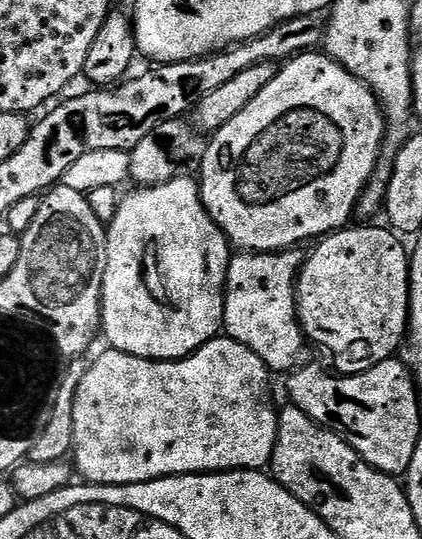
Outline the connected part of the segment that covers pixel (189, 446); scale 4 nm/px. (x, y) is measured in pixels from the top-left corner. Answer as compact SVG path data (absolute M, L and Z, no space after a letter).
M222 334L197 348L191 356L182 360L145 360L127 352L106 350L103 356L89 361L84 378L76 390L76 398L72 406L72 430L74 431L74 447L72 464L83 481L88 484L139 484L152 482L165 476L198 476L202 472L233 472L235 470L262 470L267 467L276 446L276 430L278 429L278 412L270 405L271 373L266 363L248 346L230 339Z

